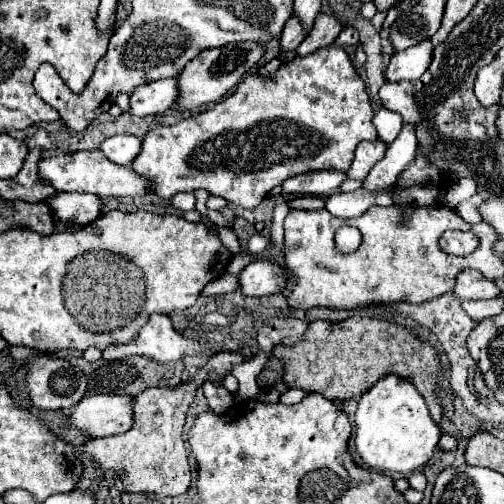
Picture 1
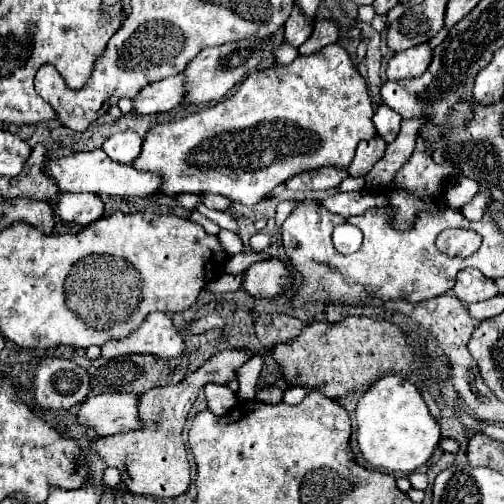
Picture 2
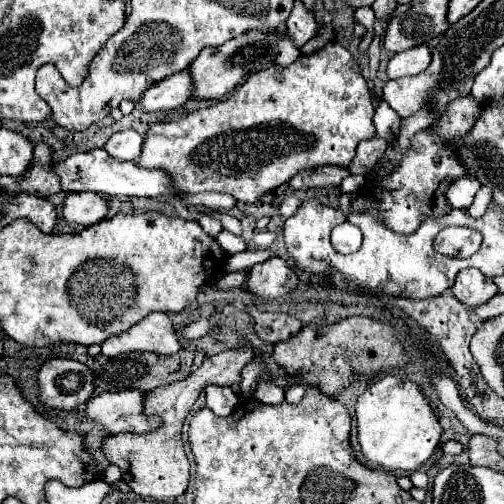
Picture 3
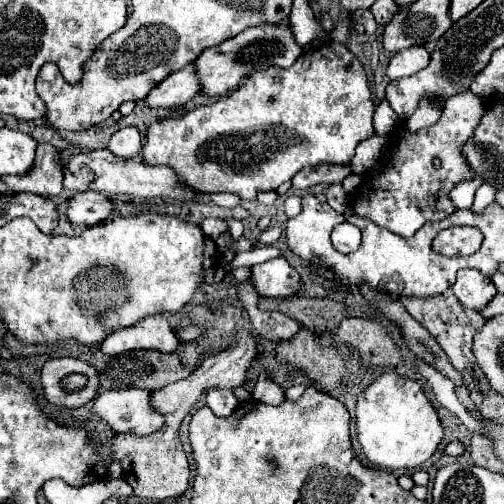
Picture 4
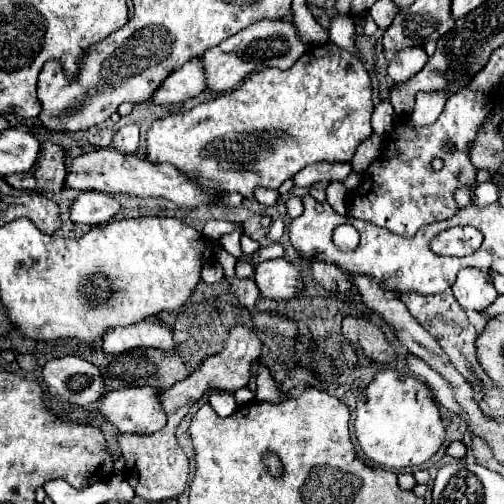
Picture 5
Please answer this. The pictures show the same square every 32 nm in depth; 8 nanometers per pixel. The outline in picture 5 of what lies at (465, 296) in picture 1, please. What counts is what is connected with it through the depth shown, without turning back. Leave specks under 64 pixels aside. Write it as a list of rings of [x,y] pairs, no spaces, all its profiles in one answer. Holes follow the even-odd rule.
[[[478,268],[460,270],[456,284],[452,286],[452,292],[464,310],[476,310],[476,312],[486,312],[486,308],[498,296],[492,284],[492,276]]]

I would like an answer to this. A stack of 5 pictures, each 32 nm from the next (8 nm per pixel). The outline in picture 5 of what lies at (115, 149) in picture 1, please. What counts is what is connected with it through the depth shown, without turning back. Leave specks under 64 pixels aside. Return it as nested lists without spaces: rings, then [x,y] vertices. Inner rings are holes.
[[[126,124],[118,130],[112,144],[122,154],[134,154],[138,148],[138,136],[140,136],[140,126],[138,124]]]

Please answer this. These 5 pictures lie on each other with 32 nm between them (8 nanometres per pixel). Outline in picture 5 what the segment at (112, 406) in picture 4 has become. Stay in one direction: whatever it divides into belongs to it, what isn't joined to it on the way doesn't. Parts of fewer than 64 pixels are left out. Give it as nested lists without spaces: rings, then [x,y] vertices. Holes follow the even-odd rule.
[[[122,388],[108,392],[98,410],[120,432],[130,434],[154,434],[166,424],[164,408],[160,408],[158,388]]]

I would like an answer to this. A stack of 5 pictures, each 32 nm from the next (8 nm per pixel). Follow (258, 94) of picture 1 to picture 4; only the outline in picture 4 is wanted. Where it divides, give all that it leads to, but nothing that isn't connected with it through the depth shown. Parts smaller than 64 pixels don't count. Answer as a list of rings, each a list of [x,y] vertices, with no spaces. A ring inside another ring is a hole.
[[[332,40],[312,48],[310,52],[304,52],[304,56],[300,56],[290,68],[276,68],[270,66],[266,70],[254,72],[250,74],[234,92],[222,96],[220,100],[206,104],[206,106],[198,106],[182,116],[176,118],[164,118],[154,122],[148,128],[146,134],[146,144],[142,148],[142,162],[150,164],[150,166],[158,166],[158,164],[168,164],[170,168],[174,168],[174,172],[188,184],[192,186],[196,192],[232,192],[238,194],[242,200],[256,200],[258,190],[276,190],[280,184],[284,184],[286,180],[290,180],[296,172],[300,172],[306,166],[316,166],[316,164],[350,164],[356,146],[366,140],[368,136],[374,134],[372,128],[372,116],[374,116],[374,104],[372,104],[372,92],[370,92],[370,84],[368,84],[368,76],[364,72],[364,66],[360,64],[360,60],[342,44],[336,44]]]

